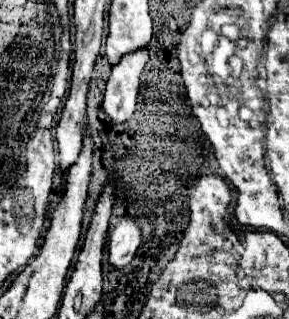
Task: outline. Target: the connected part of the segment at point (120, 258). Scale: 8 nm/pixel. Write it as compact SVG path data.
M131 215L123 217L109 233L109 243L107 243L109 263L115 269L127 267L133 261L133 257L141 245L141 239L143 239L143 233L141 233L137 219Z

